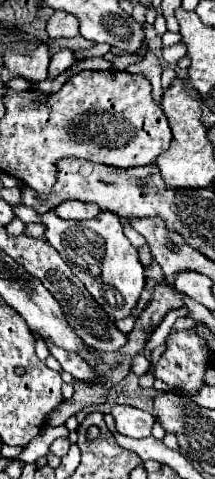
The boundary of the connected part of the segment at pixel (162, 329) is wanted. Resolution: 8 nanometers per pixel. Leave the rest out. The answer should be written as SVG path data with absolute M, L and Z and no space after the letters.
M175 309L175 311L169 311L167 315L165 315L165 319L163 319L163 323L159 325L159 329L147 339L147 345L145 345L145 351L153 351L157 345L161 345L163 341L165 341L165 337L169 335L169 329L173 327L173 323L175 323L175 319L177 317L181 317L181 313L179 313L181 309Z

